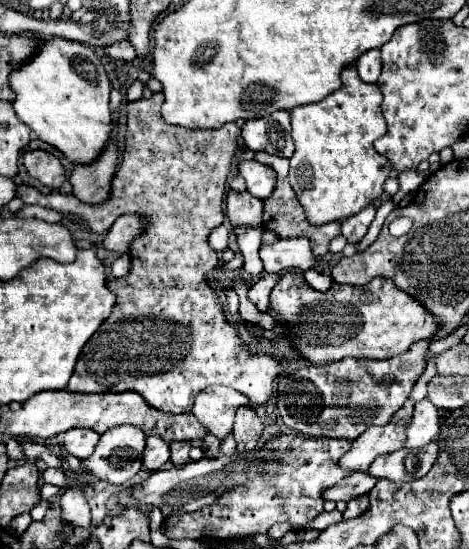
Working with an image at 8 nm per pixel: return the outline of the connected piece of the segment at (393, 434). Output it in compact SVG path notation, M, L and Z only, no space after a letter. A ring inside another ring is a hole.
M408 398L406 404L390 418L386 426L370 426L364 434L360 434L352 442L350 452L342 456L342 468L364 472L368 470L368 466L376 456L404 448L406 428L412 420L412 414L414 414L414 400Z

